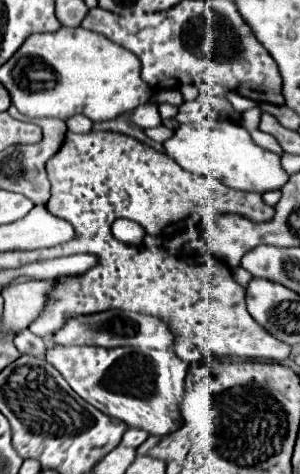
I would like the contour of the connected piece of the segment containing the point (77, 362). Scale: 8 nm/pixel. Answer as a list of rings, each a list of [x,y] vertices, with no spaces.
[[[55,344],[47,350],[47,362],[61,372],[67,384],[83,400],[99,408],[103,414],[127,422],[131,428],[163,436],[175,432],[183,422],[179,414],[179,400],[183,396],[187,364],[169,350]]]

